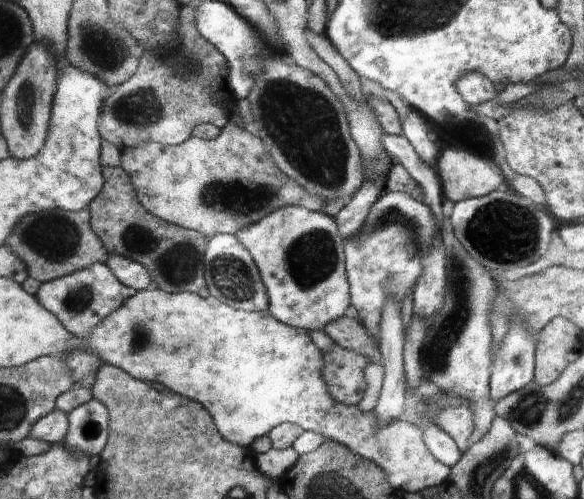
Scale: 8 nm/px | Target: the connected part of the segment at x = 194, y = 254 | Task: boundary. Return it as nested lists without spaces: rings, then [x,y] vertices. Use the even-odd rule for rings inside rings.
[[[121,166],[106,167],[105,187],[89,205],[94,232],[111,254],[139,262],[150,272],[152,285],[167,293],[191,292],[202,298],[210,295],[205,278],[205,253],[209,239],[195,230],[185,229],[155,217],[137,198],[131,175]]]

